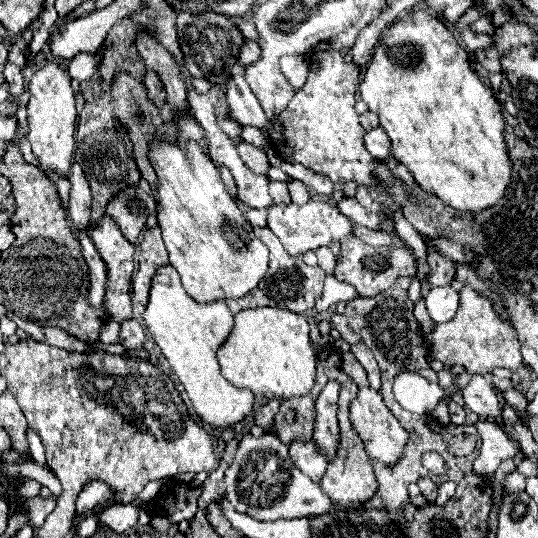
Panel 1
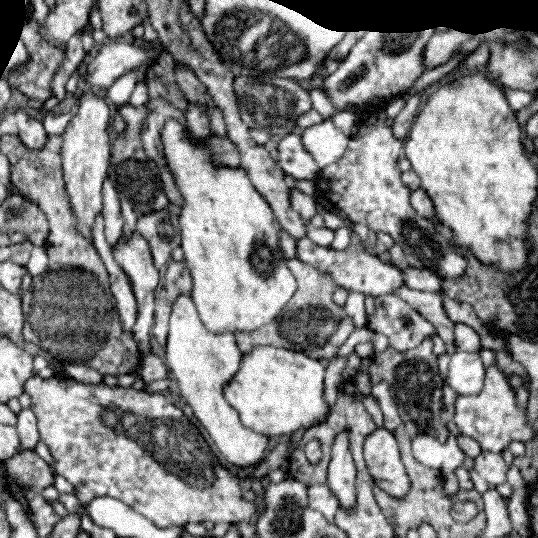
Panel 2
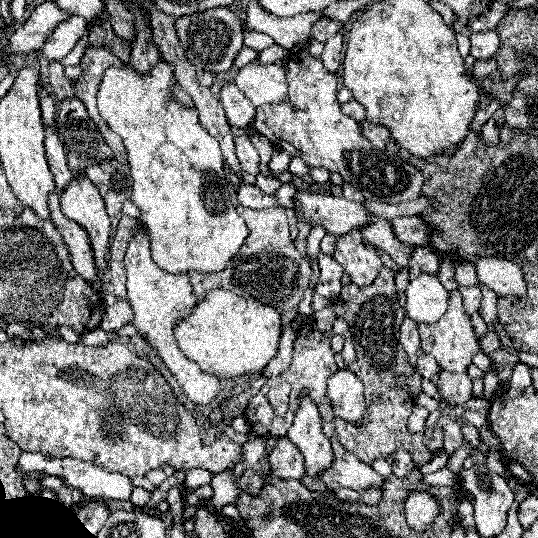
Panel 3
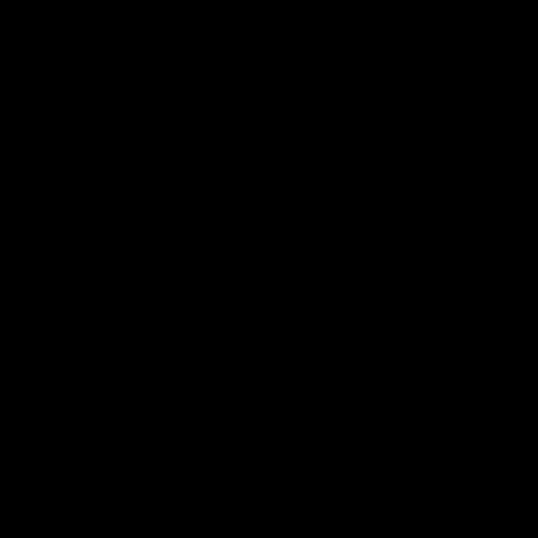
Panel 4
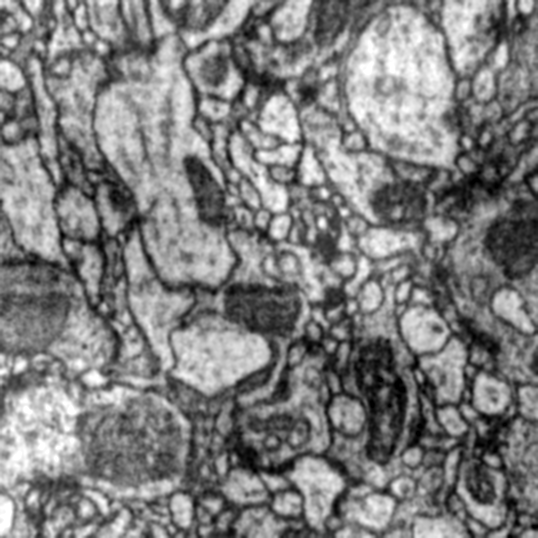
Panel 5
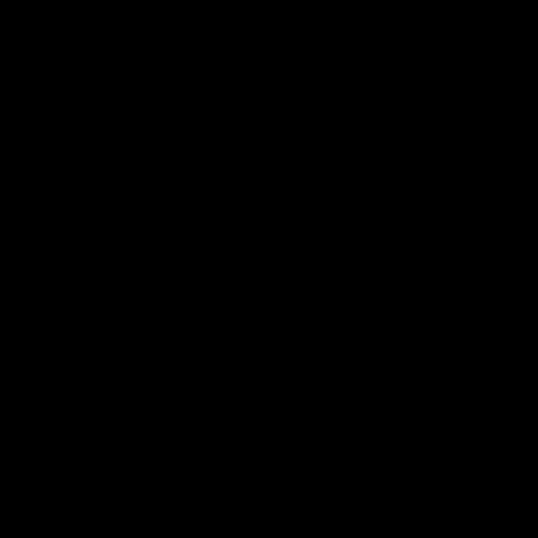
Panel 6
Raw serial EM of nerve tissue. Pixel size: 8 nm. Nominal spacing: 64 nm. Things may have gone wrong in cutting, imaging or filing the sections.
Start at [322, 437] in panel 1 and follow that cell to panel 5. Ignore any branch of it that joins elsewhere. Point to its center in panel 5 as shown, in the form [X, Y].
[321, 482]

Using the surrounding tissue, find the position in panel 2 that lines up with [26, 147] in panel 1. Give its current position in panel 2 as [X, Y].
[62, 164]

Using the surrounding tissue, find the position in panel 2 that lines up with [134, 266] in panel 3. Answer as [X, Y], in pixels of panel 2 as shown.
[177, 316]

